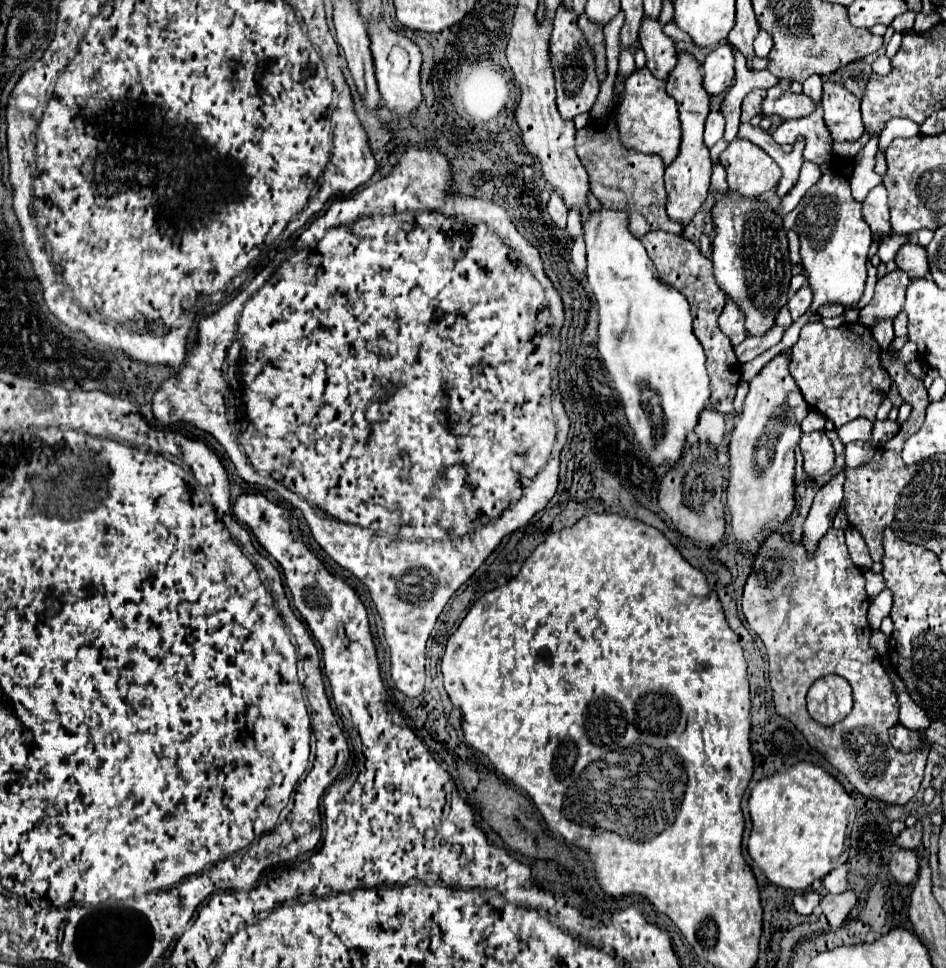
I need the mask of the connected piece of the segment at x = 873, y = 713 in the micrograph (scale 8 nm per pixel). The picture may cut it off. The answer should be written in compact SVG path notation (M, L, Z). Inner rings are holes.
M830 528L820 538L820 544L816 546L816 552L812 556L806 554L802 542L786 540L778 532L768 534L756 552L752 572L744 584L744 596L742 596L742 612L746 616L746 622L764 642L768 652L768 664L770 664L768 678L772 686L776 712L788 718L804 734L804 738L814 750L818 750L820 754L824 752L826 760L838 772L842 772L862 796L884 804L904 806L908 800L912 800L912 796L920 788L930 748L928 744L924 744L924 748L918 748L916 752L900 752L890 744L888 730L900 724L898 720L900 704L894 692L894 684L882 668L878 652L870 646L872 628L866 620L868 604L870 600L864 590L864 574L850 560L850 554L844 544L844 530L836 528ZM826 674L836 674L846 678L848 684L852 686L852 696L854 696L852 712L834 726L822 726L814 722L806 710L806 692L810 686L810 678L820 678Z

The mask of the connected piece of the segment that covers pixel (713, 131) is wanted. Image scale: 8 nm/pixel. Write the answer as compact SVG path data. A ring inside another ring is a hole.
M712 110L704 124L704 144L712 148L724 134L724 116L718 110Z

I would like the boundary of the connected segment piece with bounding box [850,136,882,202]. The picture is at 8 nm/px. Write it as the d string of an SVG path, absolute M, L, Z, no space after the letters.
M878 136L871 137L855 157L856 165L850 178L850 188L853 198L859 202L863 202L869 191L882 183L882 177L874 172L878 140Z

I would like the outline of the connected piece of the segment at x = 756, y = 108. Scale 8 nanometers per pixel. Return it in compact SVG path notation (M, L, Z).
M752 90L752 92L744 98L740 122L750 122L754 116L764 116L764 112L762 112L764 96L766 96L766 90Z

